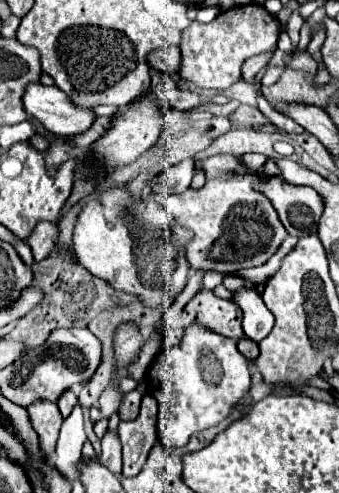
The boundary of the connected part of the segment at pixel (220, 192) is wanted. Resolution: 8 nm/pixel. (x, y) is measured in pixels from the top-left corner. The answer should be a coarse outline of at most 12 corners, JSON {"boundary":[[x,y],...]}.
{"boundary":[[257,174],[173,196],[145,190],[191,228],[193,270],[265,264],[287,238]]}

